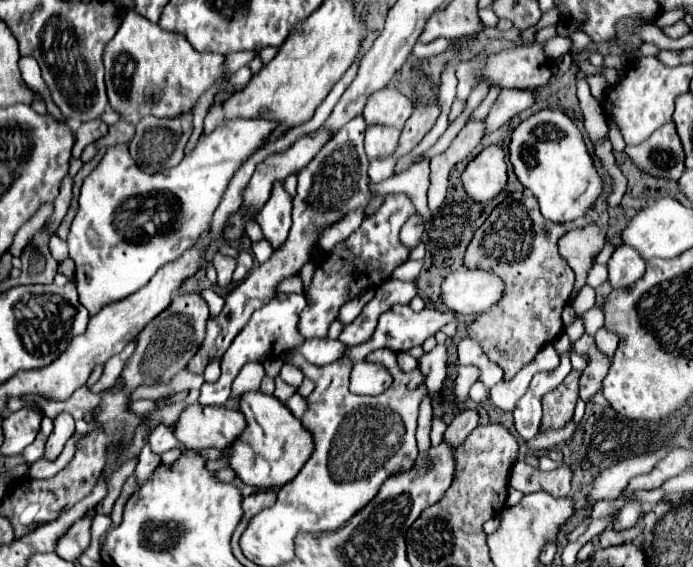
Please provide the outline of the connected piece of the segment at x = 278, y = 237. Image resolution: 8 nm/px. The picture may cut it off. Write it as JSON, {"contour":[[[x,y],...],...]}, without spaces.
{"contour":[[[276,182],[272,188],[270,200],[262,206],[256,216],[256,222],[262,226],[264,236],[272,242],[274,248],[280,248],[288,238],[292,226],[292,196],[284,190],[284,182]]]}

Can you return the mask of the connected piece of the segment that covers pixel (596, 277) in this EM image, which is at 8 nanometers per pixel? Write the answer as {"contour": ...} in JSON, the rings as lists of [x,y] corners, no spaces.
{"contour":[[[594,264],[592,270],[590,270],[590,274],[588,274],[588,284],[590,284],[592,288],[598,288],[598,286],[602,286],[606,280],[608,280],[608,270],[606,270],[606,266]]]}

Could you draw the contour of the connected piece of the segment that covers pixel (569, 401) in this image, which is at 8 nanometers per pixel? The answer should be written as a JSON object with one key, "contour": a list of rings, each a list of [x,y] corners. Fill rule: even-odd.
{"contour":[[[571,370],[568,376],[554,390],[542,398],[542,424],[540,432],[548,428],[564,428],[574,414],[579,398],[579,379],[581,373]]]}

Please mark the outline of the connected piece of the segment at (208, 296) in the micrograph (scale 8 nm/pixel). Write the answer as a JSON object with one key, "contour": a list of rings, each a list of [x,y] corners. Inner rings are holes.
{"contour":[[[212,288],[203,289],[200,295],[208,304],[210,317],[215,317],[222,311],[225,300],[215,293]]]}

